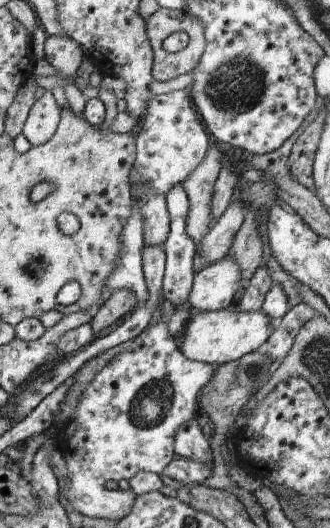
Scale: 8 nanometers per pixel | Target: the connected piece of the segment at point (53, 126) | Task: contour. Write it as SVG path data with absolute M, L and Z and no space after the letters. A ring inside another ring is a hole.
M50 91L34 101L24 123L22 134L32 146L40 146L56 135L60 125L62 108L58 106L55 96Z

